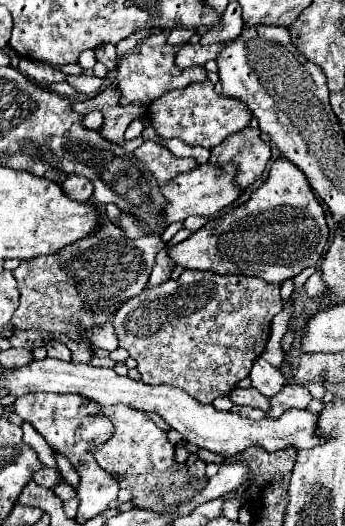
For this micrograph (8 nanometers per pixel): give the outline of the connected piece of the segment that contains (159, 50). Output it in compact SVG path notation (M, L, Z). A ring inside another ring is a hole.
M161 31L155 35L149 35L143 43L139 43L133 51L121 57L117 67L117 89L121 91L121 103L129 105L135 101L141 101L145 105L151 105L155 99L165 95L171 89L183 89L193 81L205 81L207 71L205 67L175 67L175 55L181 45L169 45L167 43L169 33Z

